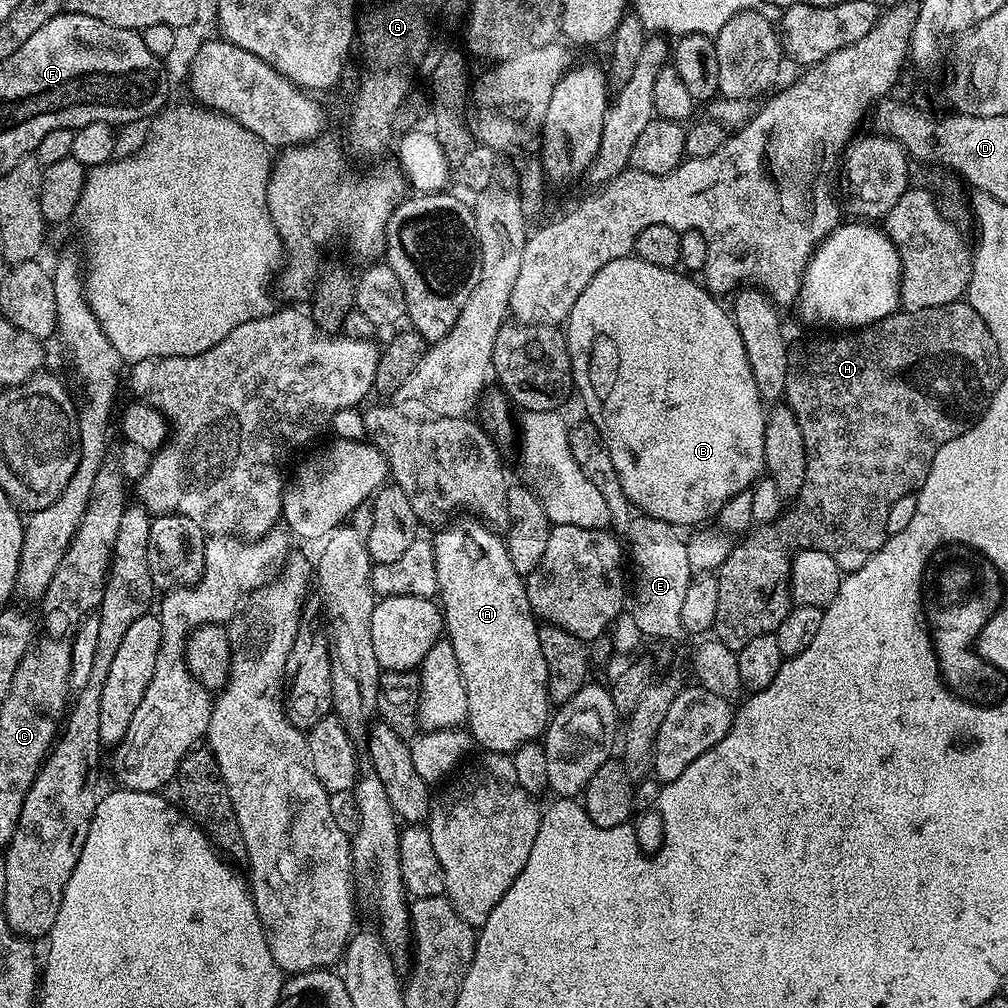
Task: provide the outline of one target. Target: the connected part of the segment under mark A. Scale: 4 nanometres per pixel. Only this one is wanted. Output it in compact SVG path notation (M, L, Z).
M456 518L447 526L441 527L437 536L432 540L434 550L434 570L438 570L438 603L444 614L444 631L446 638L454 646L454 658L458 658L458 666L462 670L462 678L466 686L466 698L468 699L468 719L466 721L467 731L471 739L481 744L484 752L503 752L511 754L523 744L539 741L545 734L550 719L550 701L548 698L548 671L546 670L546 658L542 658L542 646L538 638L538 621L532 612L528 601L528 595L524 589L526 580L514 570L514 562L510 562L507 543L500 540L492 532L493 529L487 523L476 518Z

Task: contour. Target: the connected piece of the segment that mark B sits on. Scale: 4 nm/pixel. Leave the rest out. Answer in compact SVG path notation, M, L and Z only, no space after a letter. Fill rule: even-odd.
M625 254L614 262L606 262L594 278L590 278L590 286L578 294L578 302L570 310L566 321L568 337L568 353L572 363L572 382L575 391L580 392L580 400L584 403L583 415L591 420L609 451L610 459L621 479L622 490L632 504L645 516L653 516L662 522L675 526L694 524L700 526L711 518L719 517L724 503L734 498L739 492L747 491L765 471L764 467L764 417L766 404L761 399L758 386L755 384L751 364L747 360L746 346L743 345L742 334L733 320L733 313L719 304L717 297L704 287L703 283L692 280L691 275L676 268L650 266L650 262L642 262L634 254Z

